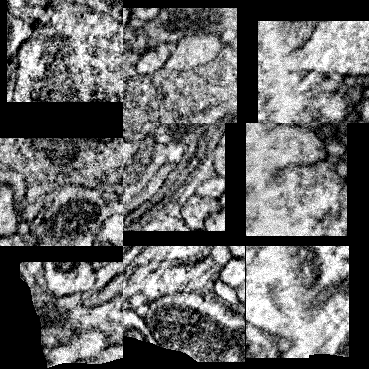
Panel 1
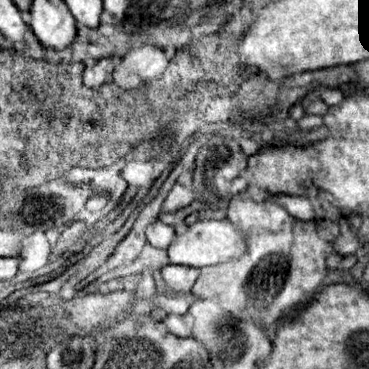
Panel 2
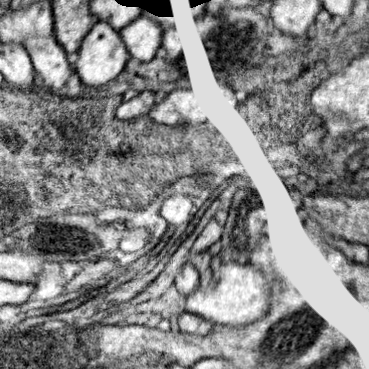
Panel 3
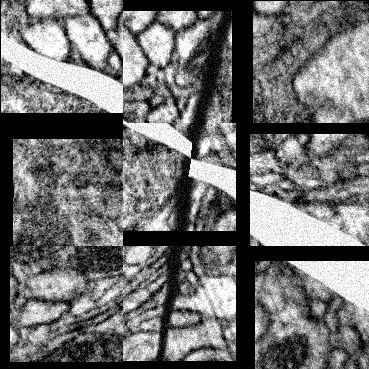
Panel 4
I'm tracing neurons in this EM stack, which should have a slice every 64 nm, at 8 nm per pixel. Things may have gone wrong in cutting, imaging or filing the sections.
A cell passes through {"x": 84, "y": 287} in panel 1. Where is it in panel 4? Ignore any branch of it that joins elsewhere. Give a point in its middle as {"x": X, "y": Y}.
{"x": 36, "y": 312}

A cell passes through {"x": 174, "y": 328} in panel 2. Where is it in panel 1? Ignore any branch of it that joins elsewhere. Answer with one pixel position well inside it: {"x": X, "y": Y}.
{"x": 315, "y": 229}

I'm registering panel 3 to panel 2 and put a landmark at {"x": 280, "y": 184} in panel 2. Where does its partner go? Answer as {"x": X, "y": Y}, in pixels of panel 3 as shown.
{"x": 336, "y": 228}

